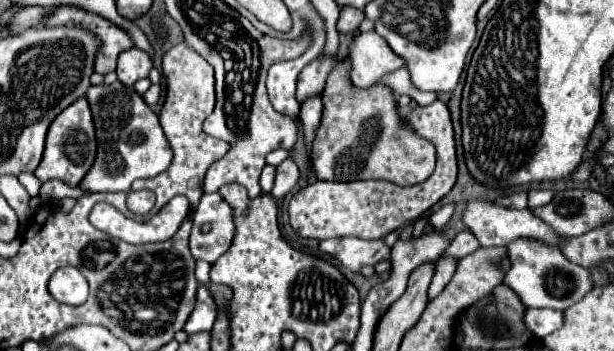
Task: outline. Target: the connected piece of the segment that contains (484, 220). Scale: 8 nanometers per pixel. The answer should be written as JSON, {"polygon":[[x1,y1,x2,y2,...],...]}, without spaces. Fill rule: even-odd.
{"polygon":[[474,198,466,204,466,210,462,212,462,224,478,238,478,242,482,246,506,246,516,236,538,238,552,246,558,246,562,240,556,234,552,234,552,228,548,228,548,224,544,224,540,218,536,218,528,208,524,208,524,210,504,208,504,206,498,206,496,202,484,200,484,198]]}

